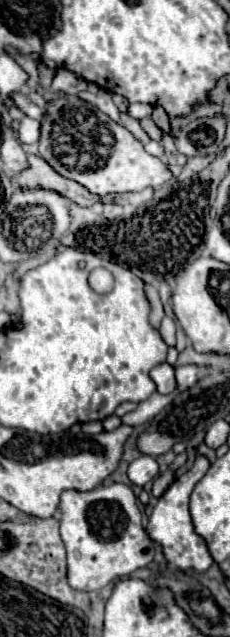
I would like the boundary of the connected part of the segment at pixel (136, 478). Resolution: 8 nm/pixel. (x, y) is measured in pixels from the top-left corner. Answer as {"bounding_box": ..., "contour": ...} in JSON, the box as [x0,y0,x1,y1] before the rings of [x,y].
{"bounding_box":[128,454,158,486],"contour":[[[142,454],[140,458],[136,458],[134,462],[130,462],[128,466],[128,478],[132,480],[132,484],[136,486],[144,486],[146,482],[150,482],[154,476],[158,474],[158,462],[152,456]]]}

